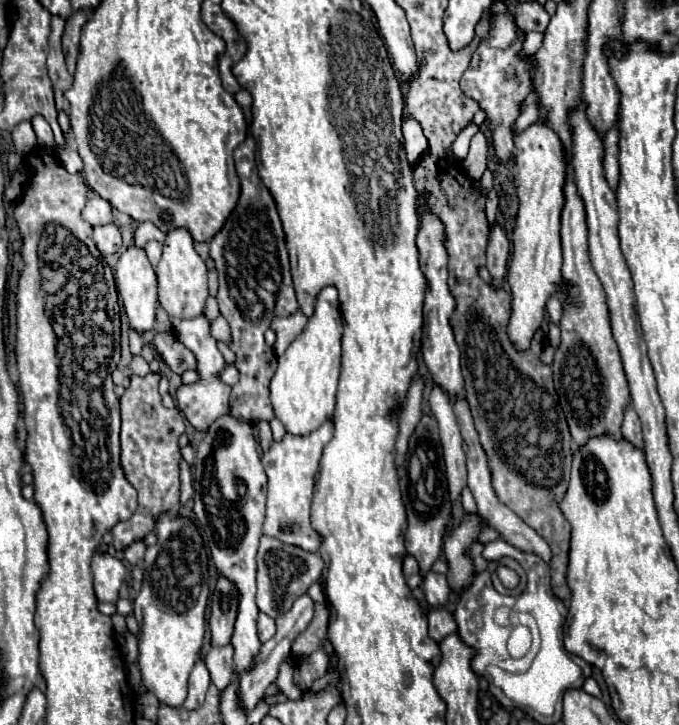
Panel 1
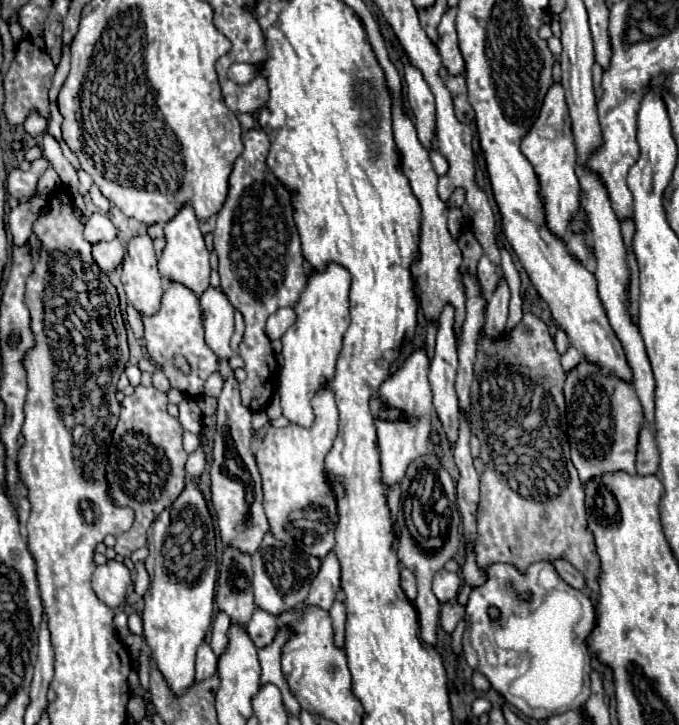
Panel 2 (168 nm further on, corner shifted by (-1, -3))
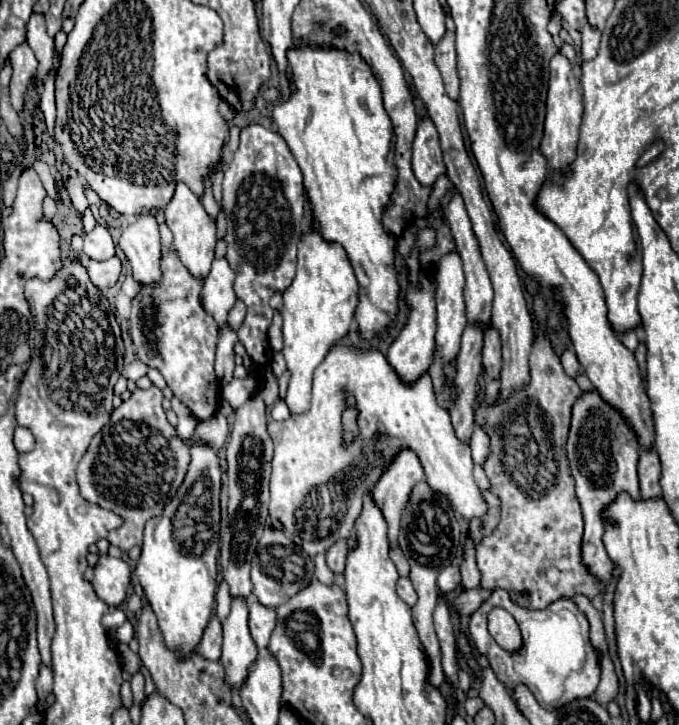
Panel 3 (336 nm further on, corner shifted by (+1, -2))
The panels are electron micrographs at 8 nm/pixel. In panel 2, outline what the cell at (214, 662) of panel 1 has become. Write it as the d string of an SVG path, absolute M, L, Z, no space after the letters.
M220 612L212 624L212 638L210 638L210 648L212 652L216 652L218 658L228 646L228 628L230 628L230 618L224 612Z

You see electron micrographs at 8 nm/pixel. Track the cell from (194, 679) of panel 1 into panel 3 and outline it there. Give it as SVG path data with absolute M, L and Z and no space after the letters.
M214 613L206 631L204 631L204 635L202 635L198 651L210 661L218 661L220 655L222 655L220 649L222 649L222 623L220 623L218 615Z

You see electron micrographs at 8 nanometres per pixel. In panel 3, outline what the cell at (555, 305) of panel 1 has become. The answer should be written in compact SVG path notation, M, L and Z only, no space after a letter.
M564 351L564 353L562 353L562 367L564 367L564 371L566 371L572 379L576 379L576 377L582 373L582 367L580 367L574 351Z

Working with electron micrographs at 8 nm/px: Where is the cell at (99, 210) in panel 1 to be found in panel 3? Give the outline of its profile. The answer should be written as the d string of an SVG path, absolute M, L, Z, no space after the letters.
M96 225L88 235L84 235L84 253L90 259L98 259L98 261L106 261L114 257L114 241L106 227Z

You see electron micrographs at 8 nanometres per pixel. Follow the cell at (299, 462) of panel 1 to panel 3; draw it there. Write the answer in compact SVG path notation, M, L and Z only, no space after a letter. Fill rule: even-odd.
M336 345L314 373L312 403L302 415L292 413L282 423L268 423L274 441L272 479L270 479L270 517L282 525L284 535L302 547L310 557L326 553L338 539L350 537L354 521L362 511L362 495L374 487L382 471L402 449L412 449L426 473L426 483L438 495L444 495L456 513L466 521L484 517L488 505L472 477L470 445L454 435L450 415L438 405L430 373L420 375L414 383L404 383L390 367L386 355L378 349L362 351L350 345ZM346 397L354 397L360 419L360 435L356 443L344 443L342 413ZM354 467L358 483L346 499L348 511L332 521L316 521L316 527L298 527L296 511L304 505L308 493L332 479L344 481L348 469Z

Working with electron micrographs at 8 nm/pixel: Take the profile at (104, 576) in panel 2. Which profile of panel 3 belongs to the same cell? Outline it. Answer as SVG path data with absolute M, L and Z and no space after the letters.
M100 555L94 567L94 581L92 581L96 595L104 603L118 607L128 595L128 585L130 585L128 563L110 555Z

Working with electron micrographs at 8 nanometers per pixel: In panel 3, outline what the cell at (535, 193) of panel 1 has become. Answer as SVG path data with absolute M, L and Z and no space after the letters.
M556 53L550 61L550 83L548 83L548 99L546 99L546 121L544 121L544 137L540 143L540 151L546 155L552 169L568 169L576 155L576 143L580 135L582 123L582 87L574 75L572 63L562 55Z

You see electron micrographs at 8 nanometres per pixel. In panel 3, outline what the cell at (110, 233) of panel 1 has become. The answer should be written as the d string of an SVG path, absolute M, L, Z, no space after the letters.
M112 257L108 261L88 261L86 265L88 269L88 275L90 275L90 281L100 289L100 291L106 291L110 287L116 285L118 277L120 277L120 259L118 257Z

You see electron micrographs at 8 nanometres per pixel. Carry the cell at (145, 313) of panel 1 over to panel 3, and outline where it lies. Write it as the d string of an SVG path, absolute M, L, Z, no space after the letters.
M150 211L140 213L138 221L122 231L118 245L130 261L136 281L142 285L160 281L160 233Z

